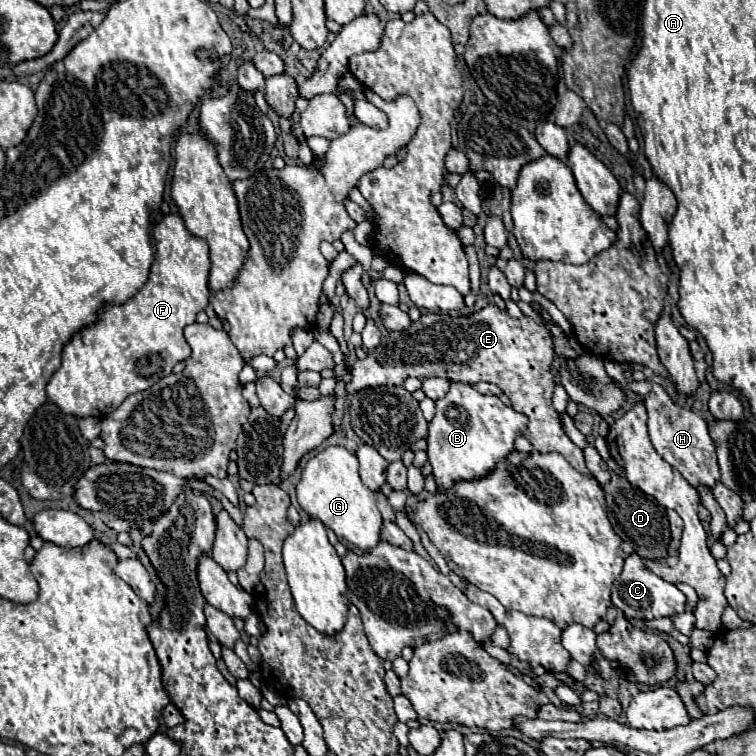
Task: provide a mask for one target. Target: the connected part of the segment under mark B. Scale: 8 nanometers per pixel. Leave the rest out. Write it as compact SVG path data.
M453 382L447 396L437 400L435 404L437 412L429 422L427 454L439 492L447 492L457 482L487 476L499 460L507 458L515 450L515 438L523 436L527 428L525 414L519 414L511 406L505 406L497 396L479 394L469 384Z

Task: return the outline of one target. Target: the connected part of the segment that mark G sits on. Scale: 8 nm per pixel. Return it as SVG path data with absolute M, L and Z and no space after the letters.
M329 446L307 462L301 482L297 484L297 502L311 518L317 518L327 528L331 528L349 552L363 556L381 540L379 532L383 518L371 490L381 490L387 478L387 466L389 462L373 446L359 446L357 456L341 446Z

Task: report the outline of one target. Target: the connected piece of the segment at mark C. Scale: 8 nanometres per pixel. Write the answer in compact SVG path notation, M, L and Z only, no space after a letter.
M639 554L625 556L623 572L613 582L613 588L611 588L611 600L613 600L613 606L623 610L623 614L629 620L653 620L653 618L661 618L661 616L673 618L675 614L689 610L687 596L677 586L673 586L671 582L665 582L661 576L657 576L649 568L645 568L645 560Z

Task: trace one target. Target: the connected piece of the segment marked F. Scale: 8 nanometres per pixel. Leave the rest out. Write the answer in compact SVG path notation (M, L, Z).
M167 214L154 228L155 262L143 288L121 306L105 306L99 320L93 326L79 330L63 348L63 362L45 386L47 398L61 408L63 414L75 418L85 416L107 416L113 412L131 392L151 388L159 378L171 374L173 366L191 356L191 348L183 338L183 328L195 322L197 312L207 308L209 302L209 246L205 240L195 238L187 232L179 214Z

